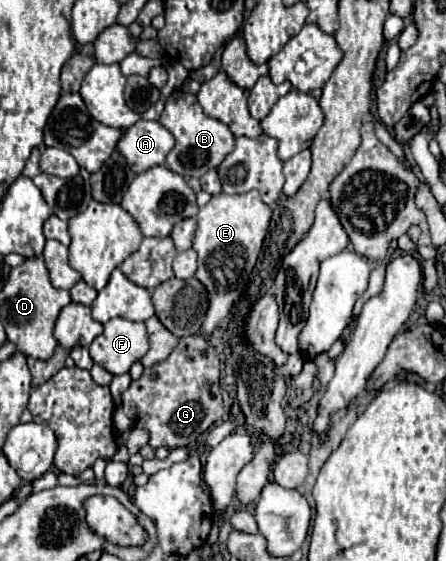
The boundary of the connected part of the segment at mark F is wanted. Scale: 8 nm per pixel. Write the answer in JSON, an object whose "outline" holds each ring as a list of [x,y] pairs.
{"outline":[[[111,319],[105,331],[93,339],[89,353],[91,359],[103,365],[111,375],[121,375],[131,369],[149,351],[149,337],[143,323],[127,319]]]}

